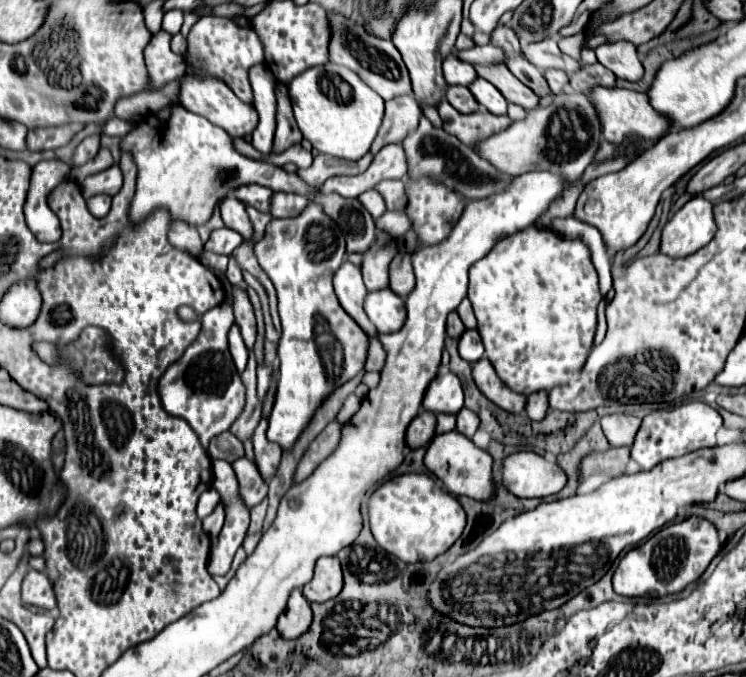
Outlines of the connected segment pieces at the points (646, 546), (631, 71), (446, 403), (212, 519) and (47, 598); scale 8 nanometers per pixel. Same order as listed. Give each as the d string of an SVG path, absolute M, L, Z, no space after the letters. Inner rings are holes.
M690 516L684 522L668 524L654 536L650 536L644 544L632 548L618 564L612 584L620 596L666 596L684 590L686 584L694 582L704 574L710 560L718 554L720 540L716 526L702 518Z
M630 42L600 44L594 52L598 56L598 62L608 70L612 70L622 80L638 82L644 74L644 68L636 54L636 46Z
M452 372L438 374L424 394L424 408L434 414L438 412L458 414L462 406L464 406L464 394L458 376Z
M220 502L220 504L214 508L214 512L212 512L208 518L202 520L202 528L206 530L206 534L210 534L210 538L216 538L216 536L218 536L220 528L222 528L222 524L224 524L224 516L226 516L226 504Z
M30 570L30 572L26 574L24 584L22 584L22 600L26 602L24 606L30 605L36 606L36 608L39 609L42 608L41 611L50 614L55 622L59 617L52 582L48 580L48 576L46 576L44 572ZM48 610L51 610L51 613Z

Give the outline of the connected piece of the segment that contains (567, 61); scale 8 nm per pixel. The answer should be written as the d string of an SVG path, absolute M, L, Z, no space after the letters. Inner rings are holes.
M544 38L542 42L522 46L522 56L530 64L534 64L538 70L560 68L566 74L572 74L572 72L576 72L580 68L580 64L576 60L572 60L570 56L560 52L560 48L556 46L556 40L552 40L552 38Z

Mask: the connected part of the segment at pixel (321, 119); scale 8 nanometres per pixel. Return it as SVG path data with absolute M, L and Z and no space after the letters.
M328 62L298 74L288 90L298 128L314 150L344 160L358 160L370 150L384 116L384 100L358 74Z

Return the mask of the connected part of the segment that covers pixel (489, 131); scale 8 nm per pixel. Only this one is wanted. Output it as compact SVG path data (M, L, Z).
M446 100L438 104L437 110L443 129L448 134L456 136L466 146L474 146L478 140L488 138L510 126L508 116L494 116L494 114L488 114L486 110L476 114L458 114L458 110L454 110Z

